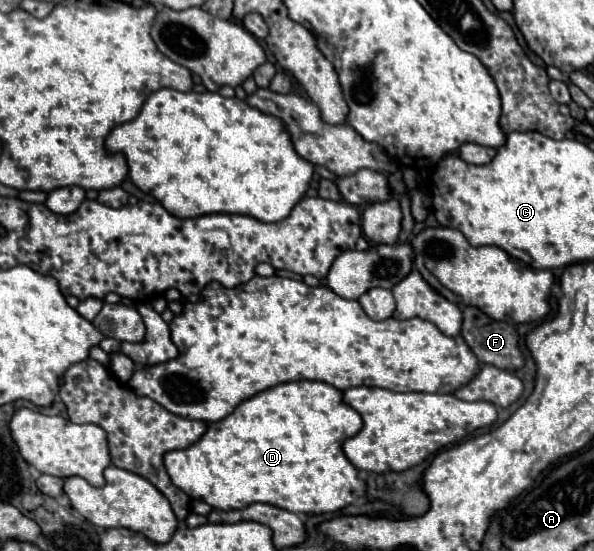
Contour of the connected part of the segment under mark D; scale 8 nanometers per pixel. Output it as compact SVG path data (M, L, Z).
M322 381L280 383L242 401L224 421L208 425L208 431L188 449L164 455L172 483L192 499L208 503L212 509L244 509L252 503L268 503L292 513L334 513L364 495L366 483L358 479L358 469L346 459L342 443L362 429L362 417L342 401L342 393Z

